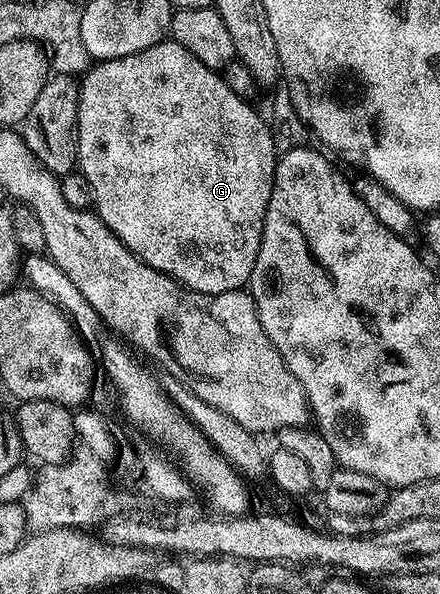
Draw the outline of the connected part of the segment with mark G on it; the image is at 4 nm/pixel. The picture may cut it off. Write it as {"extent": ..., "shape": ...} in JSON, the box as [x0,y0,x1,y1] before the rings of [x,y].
{"extent":[76,39,278,295],"shape":[[[165,39],[159,41],[154,47],[146,47],[146,51],[138,51],[134,55],[126,55],[122,59],[110,59],[93,64],[89,71],[83,74],[82,80],[79,82],[80,98],[78,99],[78,131],[76,132],[76,156],[78,158],[79,172],[86,175],[86,179],[90,179],[90,187],[94,187],[94,212],[106,227],[110,227],[112,234],[120,240],[124,246],[130,250],[138,259],[142,259],[150,267],[154,267],[158,271],[162,271],[168,277],[173,277],[180,285],[184,285],[187,289],[193,289],[199,293],[209,293],[210,295],[218,295],[226,291],[234,291],[235,289],[244,289],[251,282],[252,272],[254,271],[254,259],[258,259],[258,247],[262,243],[262,227],[266,219],[266,207],[270,203],[270,191],[274,187],[274,171],[278,160],[278,141],[274,136],[273,130],[270,128],[269,122],[264,121],[251,109],[249,102],[243,97],[234,95],[234,91],[230,91],[230,87],[226,87],[223,76],[217,70],[206,67],[206,63],[202,63],[202,59],[194,59],[194,55],[190,55],[190,51],[186,51],[186,47],[182,47],[177,41]]]}

